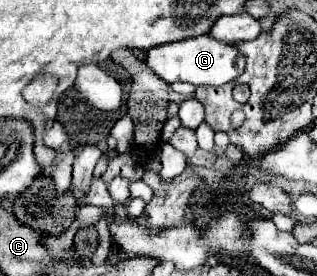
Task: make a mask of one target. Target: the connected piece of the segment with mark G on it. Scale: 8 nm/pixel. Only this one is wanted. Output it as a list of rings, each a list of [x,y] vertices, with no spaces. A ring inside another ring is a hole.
[[[209,36],[185,38],[185,40],[179,40],[179,42],[169,42],[169,44],[151,48],[147,52],[145,62],[159,78],[163,78],[169,84],[173,84],[173,82],[189,82],[189,84],[195,84],[195,86],[201,86],[201,84],[221,86],[225,82],[235,80],[245,68],[245,58],[243,58],[243,54],[237,52],[235,46],[217,42],[217,40],[209,38]]]

